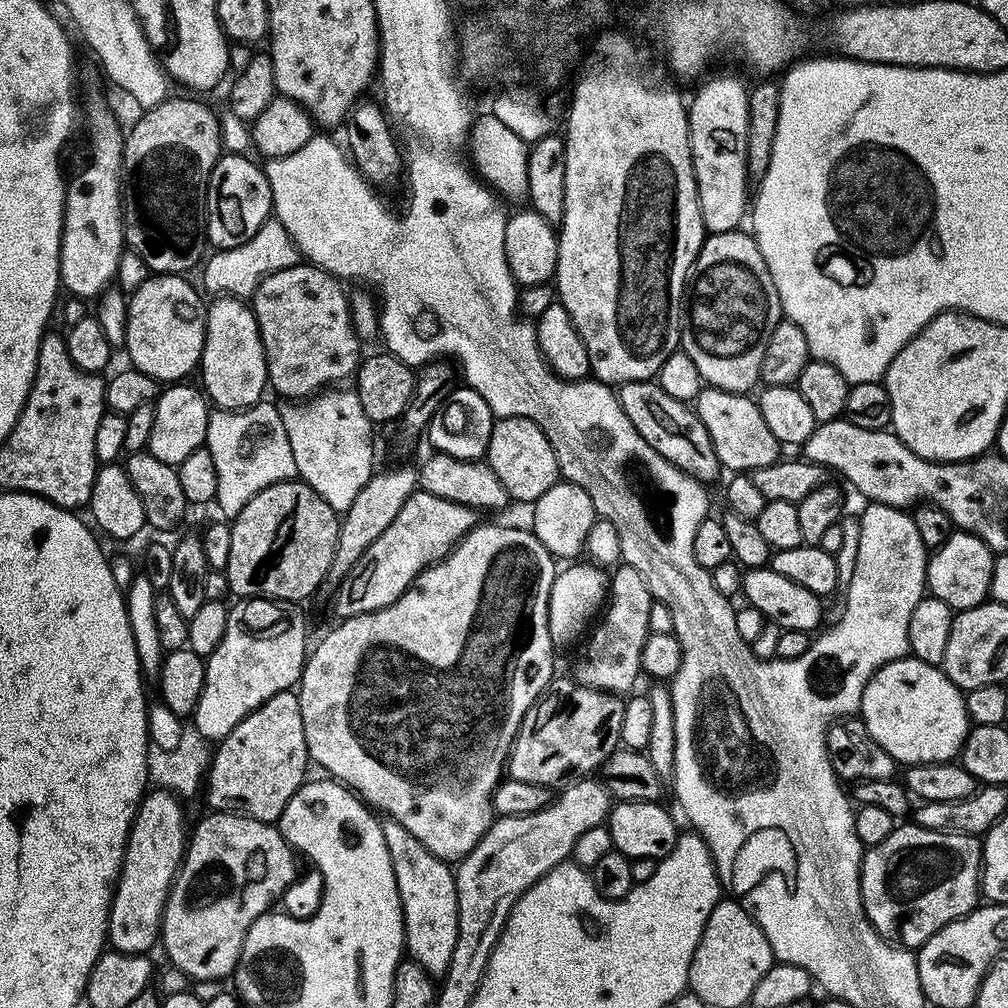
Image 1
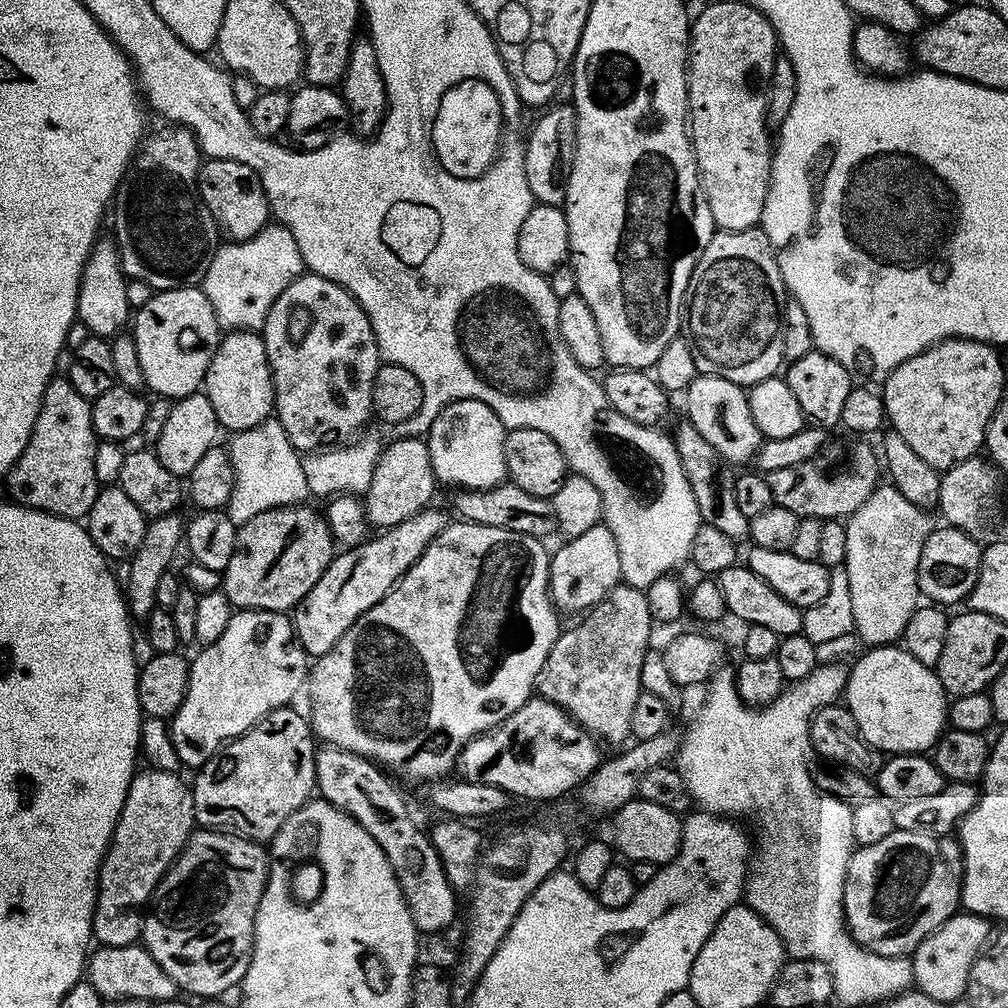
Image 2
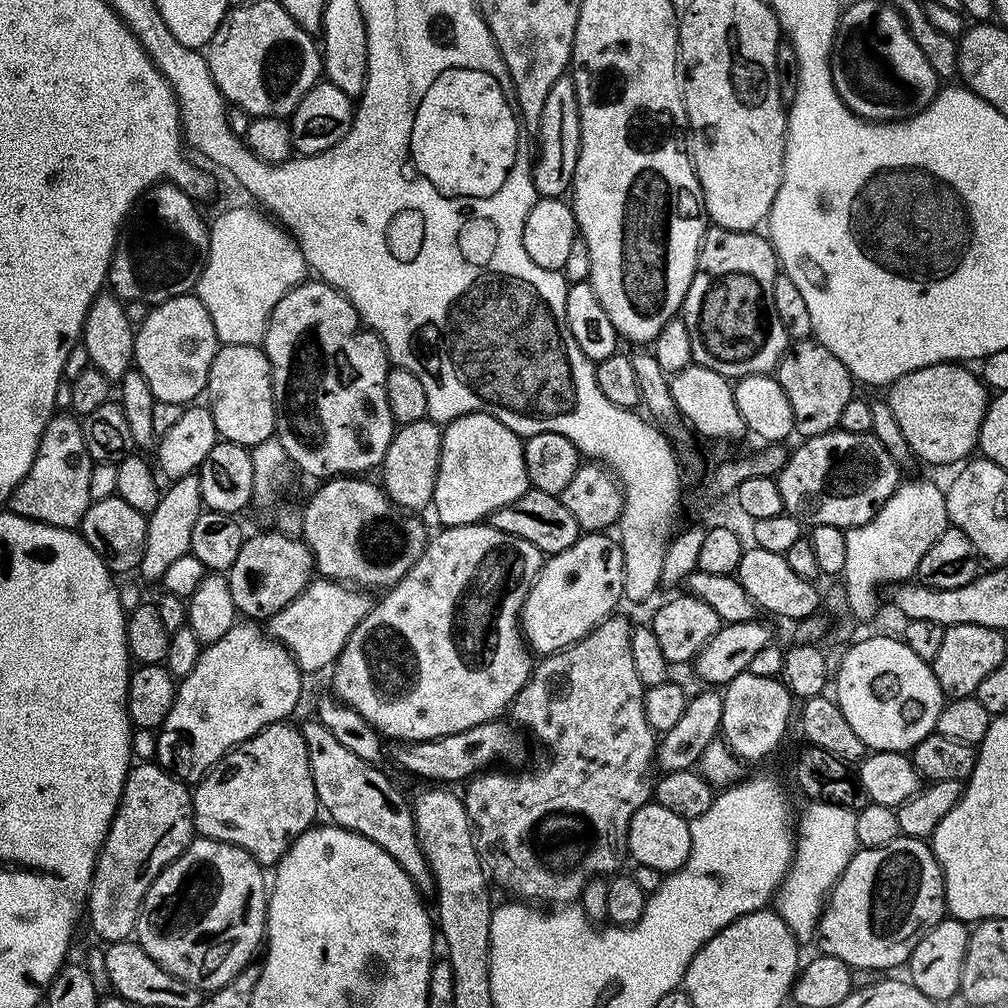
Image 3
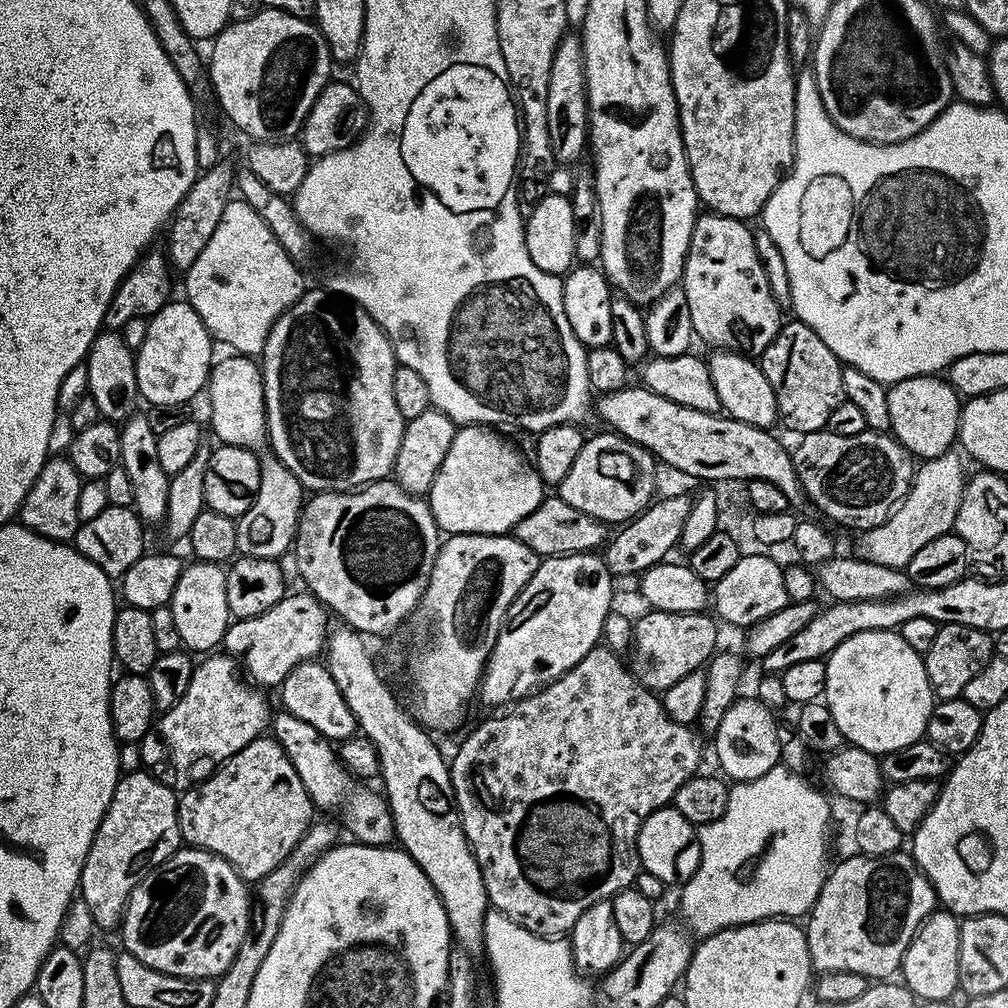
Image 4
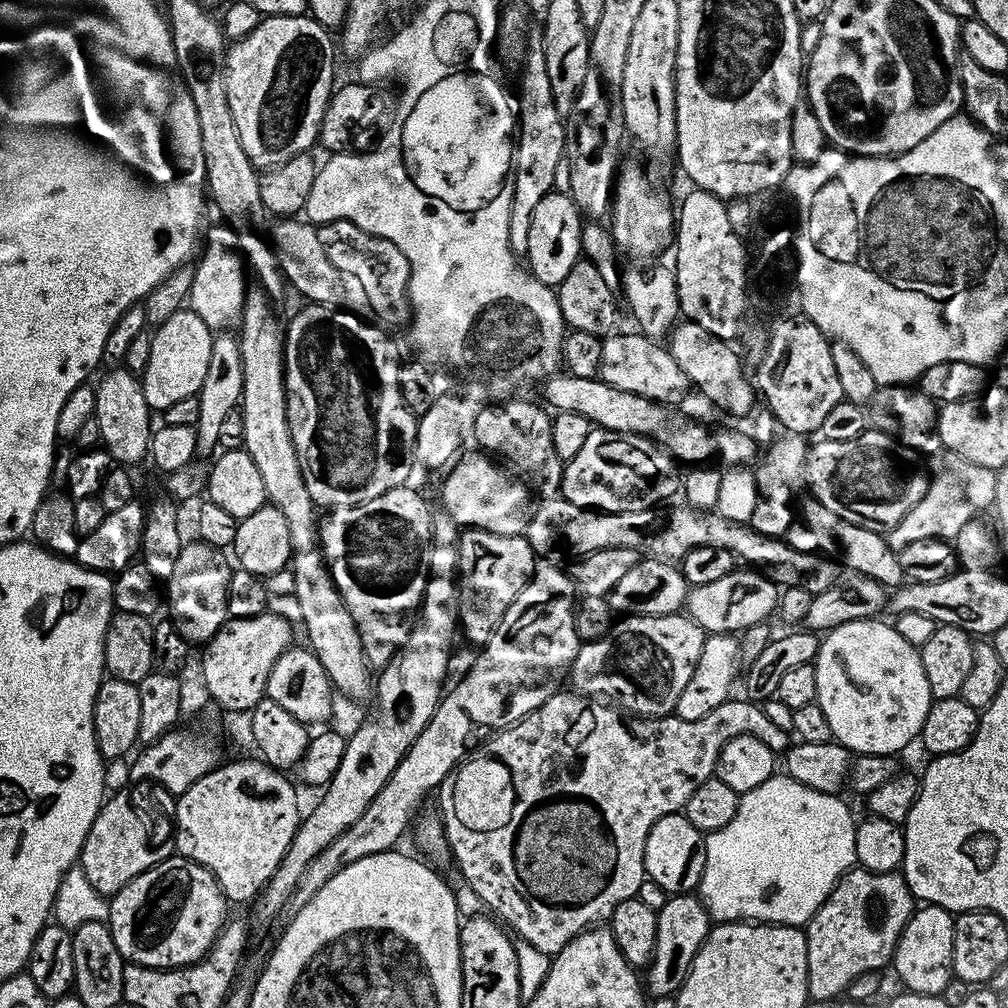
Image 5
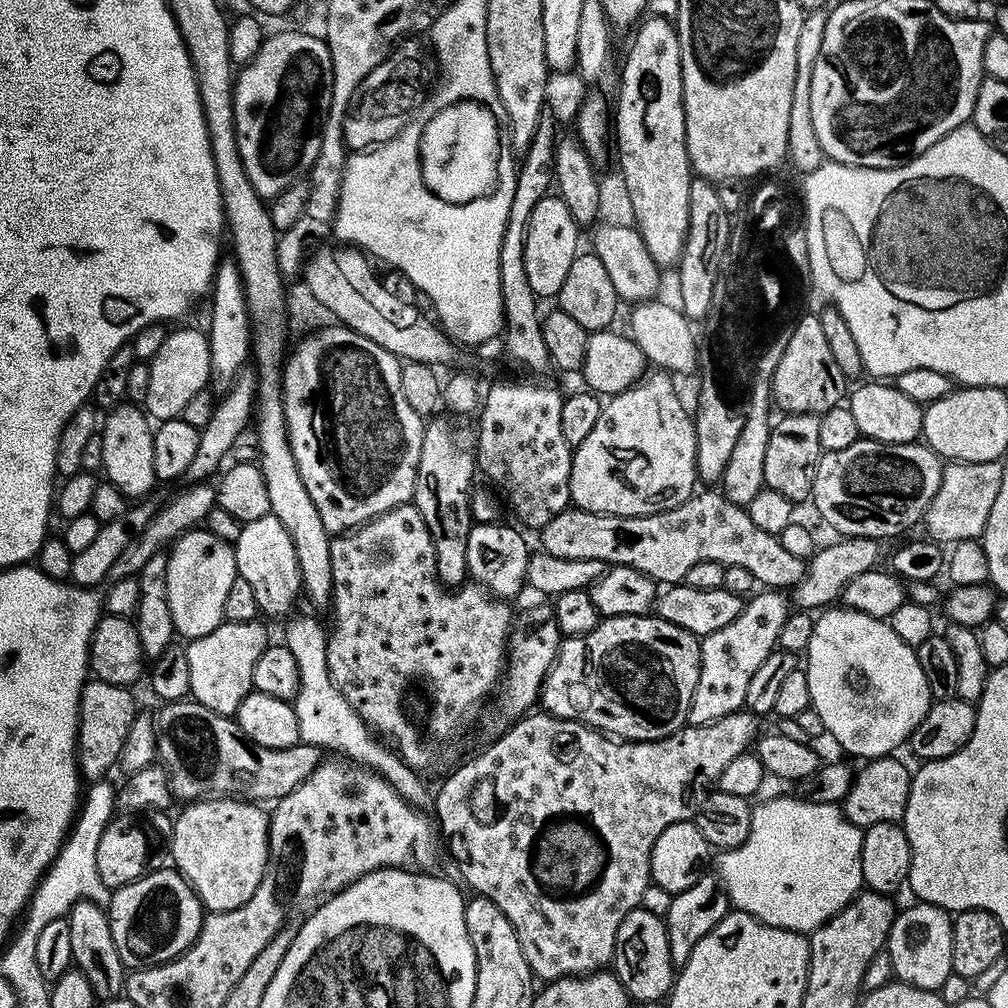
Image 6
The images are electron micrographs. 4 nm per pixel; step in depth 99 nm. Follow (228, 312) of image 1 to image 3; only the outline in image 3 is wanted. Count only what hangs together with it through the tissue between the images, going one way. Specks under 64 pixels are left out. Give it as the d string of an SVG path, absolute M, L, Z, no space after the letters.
M221 345L211 363L208 375L208 409L217 433L226 440L253 448L275 435L277 422L275 396L272 390L271 364L259 345Z

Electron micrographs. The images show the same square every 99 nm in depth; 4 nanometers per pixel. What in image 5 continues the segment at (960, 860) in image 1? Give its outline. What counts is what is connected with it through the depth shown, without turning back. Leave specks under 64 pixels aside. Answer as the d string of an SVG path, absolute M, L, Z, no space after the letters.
M859 866L853 867L851 872L847 872L846 875L841 878L838 883L834 886L834 890L831 892L830 895L826 898L826 902L822 902L822 906L818 911L812 915L812 919L808 921L806 925L806 966L808 967L808 994L809 997L813 1001L818 1001L818 1000L835 1000L837 998L843 997L845 993L847 993L848 987L850 986L850 982L854 982L854 978L858 978L858 974L866 974L867 972L875 972L877 970L883 969L883 964L885 963L886 965L891 961L893 954L896 952L896 943L898 942L898 938L902 934L902 930L906 926L906 922L908 919L912 916L912 913L914 911L914 897L912 895L912 891L910 890L910 886L908 883L905 882L903 875L899 871L894 871L894 872L867 872L866 869L861 868Z

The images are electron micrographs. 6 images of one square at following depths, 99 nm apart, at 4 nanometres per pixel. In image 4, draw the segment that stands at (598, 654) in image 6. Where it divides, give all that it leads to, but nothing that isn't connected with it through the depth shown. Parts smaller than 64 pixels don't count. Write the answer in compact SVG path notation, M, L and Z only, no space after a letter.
M645 611L645 616L635 621L630 641L630 671L637 682L649 692L663 694L678 678L699 672L717 651L717 621L704 612Z

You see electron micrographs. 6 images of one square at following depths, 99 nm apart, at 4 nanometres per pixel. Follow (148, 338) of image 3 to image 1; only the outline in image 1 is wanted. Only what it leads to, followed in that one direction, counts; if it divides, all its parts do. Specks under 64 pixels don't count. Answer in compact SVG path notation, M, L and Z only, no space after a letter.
M152 274L149 275L148 280L142 282L140 286L128 296L128 325L126 326L126 338L124 339L126 345L126 353L130 359L131 367L137 368L142 374L150 374L150 378L154 378L158 382L180 382L192 371L194 373L201 367L201 356L203 354L204 339L206 338L207 318L205 316L206 304L205 301L200 301L200 296L196 293L194 285L180 274Z

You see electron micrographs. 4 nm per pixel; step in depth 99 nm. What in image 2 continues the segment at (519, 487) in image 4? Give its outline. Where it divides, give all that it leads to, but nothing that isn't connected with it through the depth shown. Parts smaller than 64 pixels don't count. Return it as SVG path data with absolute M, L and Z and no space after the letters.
M455 400L444 405L426 433L432 473L444 484L460 484L464 490L483 490L505 483L508 475L504 457L504 424L481 400Z

